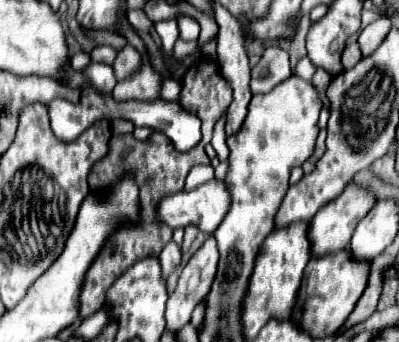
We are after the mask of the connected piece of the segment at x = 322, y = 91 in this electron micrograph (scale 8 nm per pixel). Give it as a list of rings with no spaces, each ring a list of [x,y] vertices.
[[[318,68],[313,75],[313,86],[318,90],[319,97],[322,100],[323,107],[330,110],[330,102],[326,95],[326,90],[331,82],[331,76],[322,68]]]

